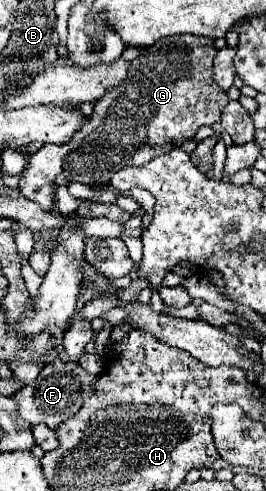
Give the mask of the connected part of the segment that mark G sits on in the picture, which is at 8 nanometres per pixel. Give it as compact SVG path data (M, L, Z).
M173 35L159 39L153 47L145 47L143 53L131 61L127 79L107 89L107 93L95 101L93 115L69 143L59 147L49 143L31 155L19 181L23 197L39 203L43 209L51 209L53 183L57 179L55 169L59 169L61 177L67 177L69 169L75 169L77 181L89 185L109 183L111 175L119 169L127 165L145 165L157 155L181 147L181 143L195 137L201 127L219 121L229 99L211 77L215 53L213 39L197 35Z

